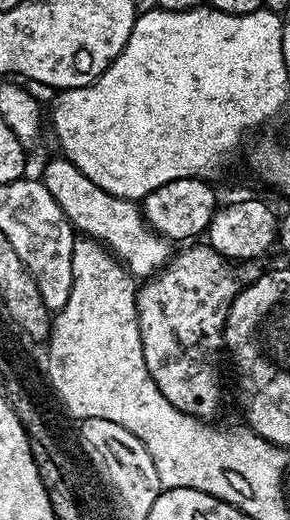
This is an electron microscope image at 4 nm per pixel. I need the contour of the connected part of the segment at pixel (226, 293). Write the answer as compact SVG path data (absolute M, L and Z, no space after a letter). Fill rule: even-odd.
M194 243L191 249L186 249L183 253L175 252L170 260L158 270L152 277L147 277L137 286L136 300L138 303L138 326L140 327L140 343L144 351L144 363L148 367L148 371L152 375L152 379L156 383L156 387L160 387L160 391L164 395L164 399L168 399L168 403L172 403L172 407L176 407L185 413L191 413L193 417L199 419L210 419L214 413L214 408L222 401L222 357L224 361L224 350L226 347L226 320L230 314L230 308L237 299L239 293L242 292L243 282L238 282L238 277L234 274L235 266L231 264L227 258L220 256L208 243Z

